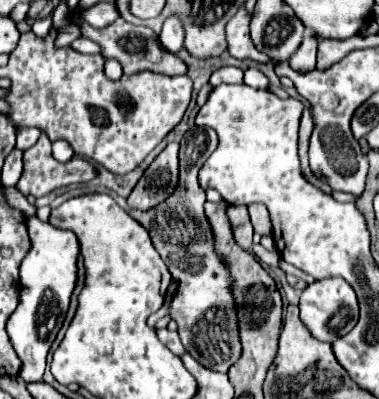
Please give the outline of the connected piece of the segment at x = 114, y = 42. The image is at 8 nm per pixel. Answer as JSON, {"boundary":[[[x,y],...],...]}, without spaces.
{"boundary":[[[76,16],[76,24],[78,24],[82,36],[84,36],[84,38],[90,38],[92,42],[96,42],[96,44],[102,48],[100,54],[102,54],[106,60],[110,60],[110,58],[118,60],[118,62],[122,64],[122,70],[124,70],[126,76],[132,76],[132,74],[144,72],[144,70],[160,72],[160,74],[164,74],[164,76],[186,74],[186,64],[184,64],[176,54],[166,52],[166,50],[160,46],[156,34],[154,34],[150,28],[146,28],[146,26],[132,26],[132,24],[124,22],[124,20],[118,20],[118,24],[120,24],[120,22],[122,22],[120,28],[118,28],[116,24],[112,24],[112,26],[108,26],[106,30],[96,30],[96,28],[92,28],[88,22],[84,22],[82,18]]]}

